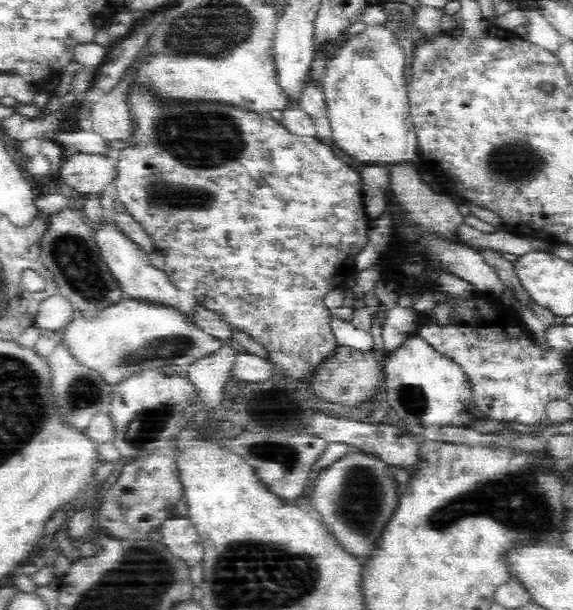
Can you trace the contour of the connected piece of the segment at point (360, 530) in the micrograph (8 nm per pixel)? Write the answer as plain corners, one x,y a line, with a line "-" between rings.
364,452
349,453
320,475
312,503
324,521
332,527
344,549
361,559
370,553
374,541
378,541
378,533
382,533
382,525
386,525
386,521
392,517
400,493
391,477
391,470
382,460

